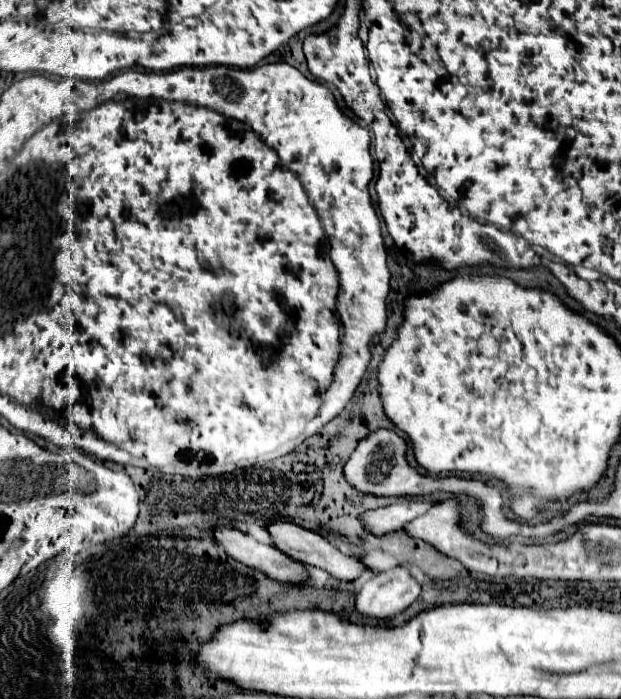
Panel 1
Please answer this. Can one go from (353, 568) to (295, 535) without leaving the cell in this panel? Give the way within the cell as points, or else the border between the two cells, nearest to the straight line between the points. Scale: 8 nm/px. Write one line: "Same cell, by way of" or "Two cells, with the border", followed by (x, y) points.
Same cell, by way of (324, 551)

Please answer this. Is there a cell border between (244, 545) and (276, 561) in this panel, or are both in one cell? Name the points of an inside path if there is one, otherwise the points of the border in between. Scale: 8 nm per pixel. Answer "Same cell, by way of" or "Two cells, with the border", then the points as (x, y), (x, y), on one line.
Same cell, by way of (261, 553)

